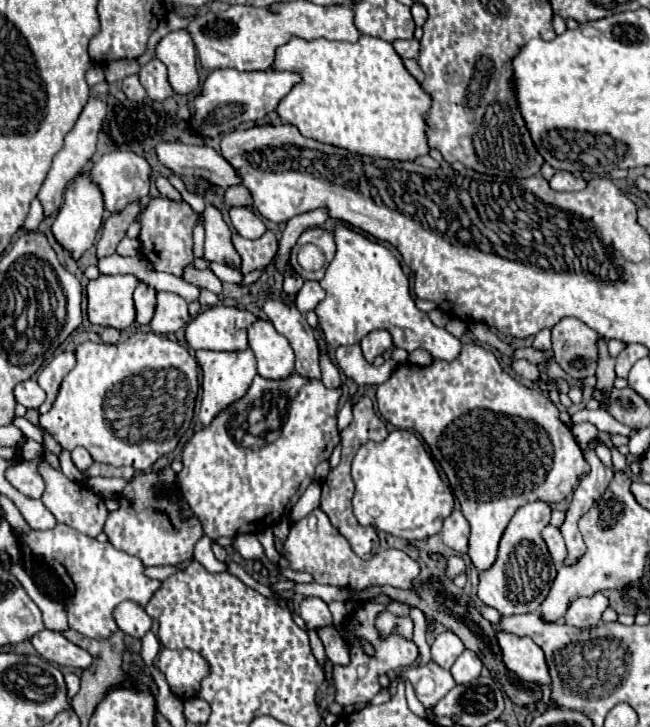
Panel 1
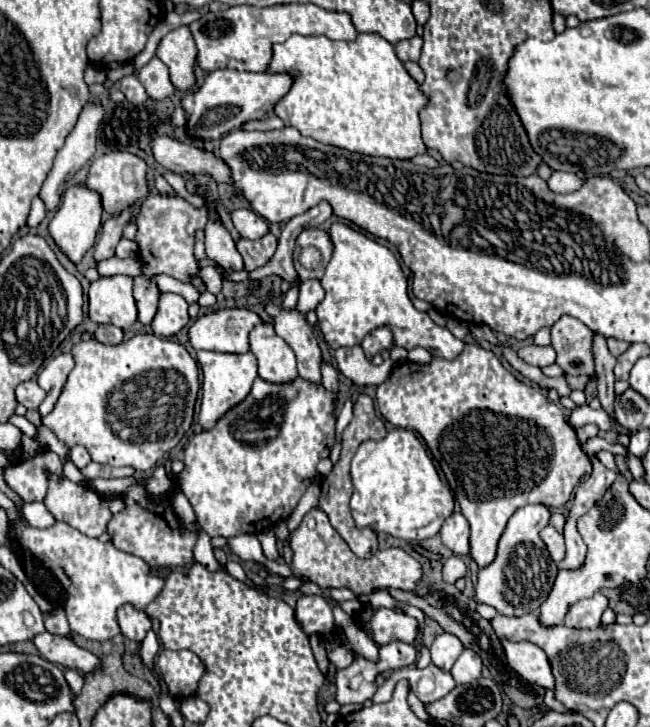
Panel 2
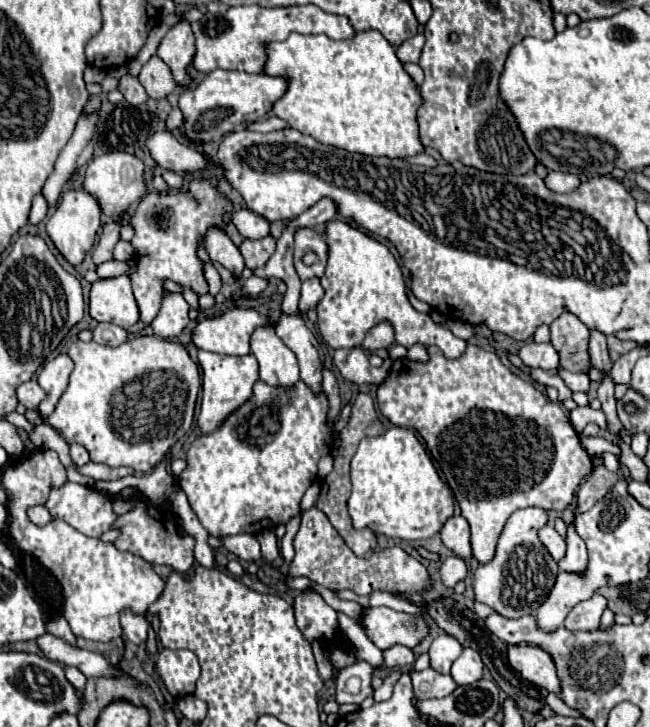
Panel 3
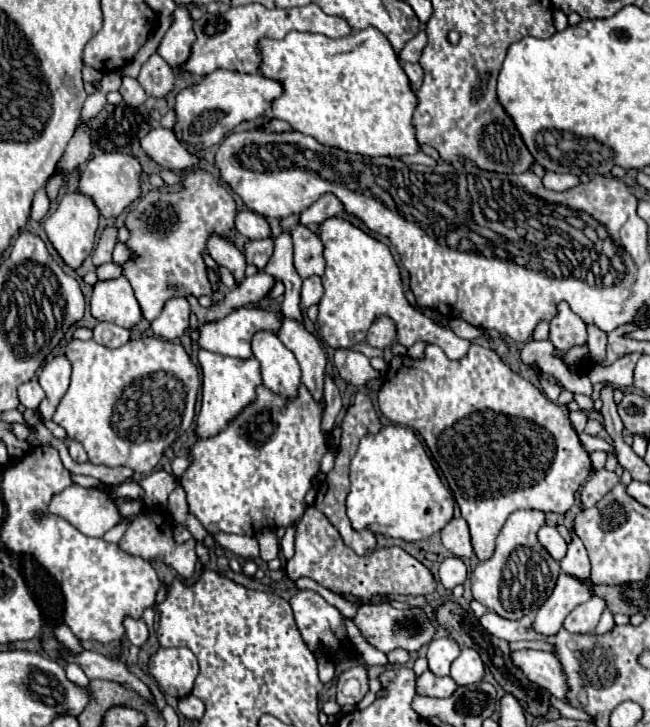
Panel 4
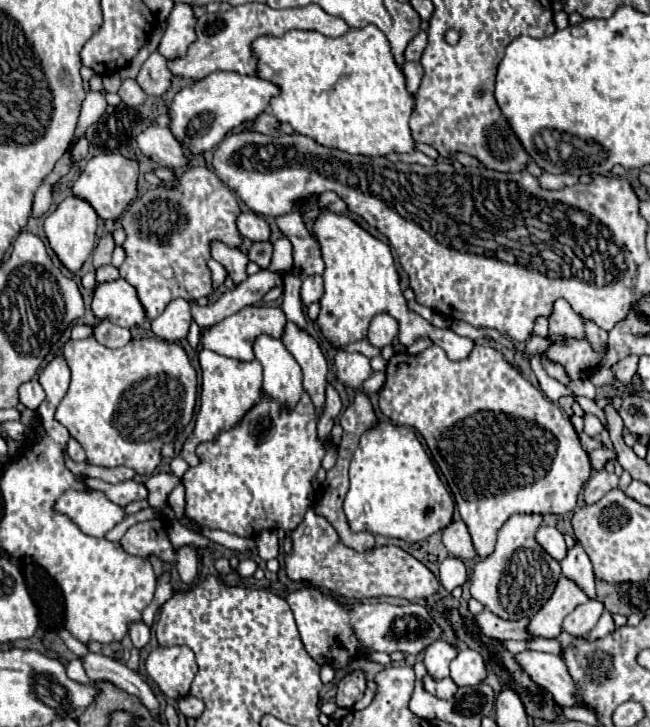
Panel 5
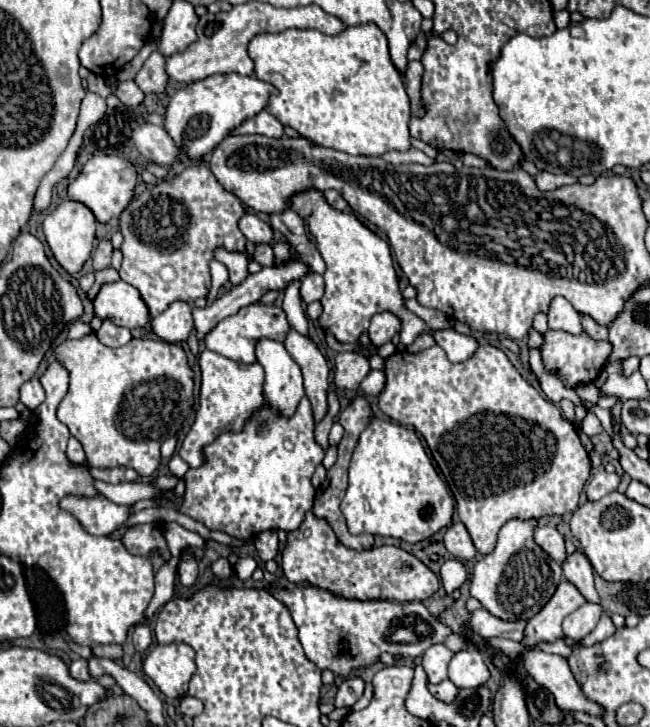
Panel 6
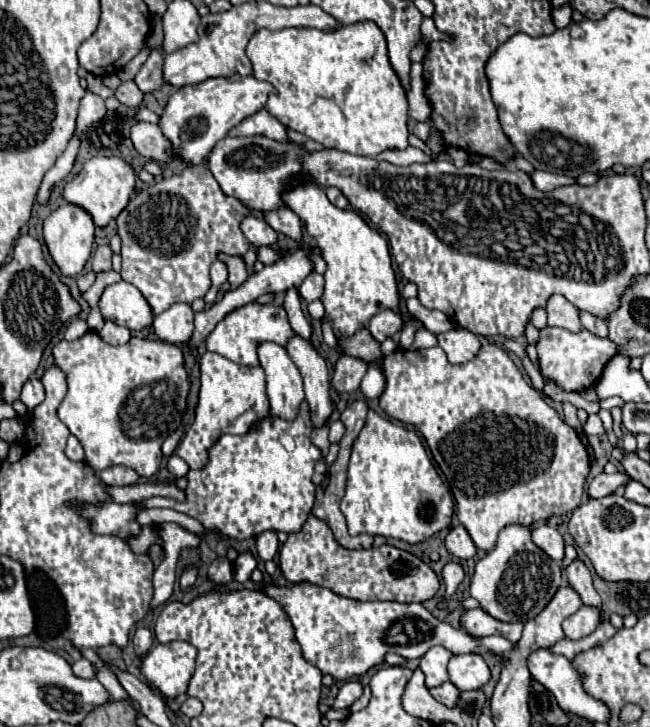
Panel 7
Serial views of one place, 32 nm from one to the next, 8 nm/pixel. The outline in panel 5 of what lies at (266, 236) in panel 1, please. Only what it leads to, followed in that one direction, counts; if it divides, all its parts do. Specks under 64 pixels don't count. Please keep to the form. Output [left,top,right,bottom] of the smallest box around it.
[246,242,272,268]

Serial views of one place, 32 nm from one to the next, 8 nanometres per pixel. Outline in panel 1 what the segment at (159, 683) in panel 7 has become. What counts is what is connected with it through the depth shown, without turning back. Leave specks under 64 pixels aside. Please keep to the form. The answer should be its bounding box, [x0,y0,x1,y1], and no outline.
[158,648,208,700]

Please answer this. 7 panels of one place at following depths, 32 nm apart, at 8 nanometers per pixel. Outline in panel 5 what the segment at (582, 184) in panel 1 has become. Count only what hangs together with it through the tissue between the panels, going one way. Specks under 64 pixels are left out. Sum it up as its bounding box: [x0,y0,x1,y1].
[540,172,578,190]

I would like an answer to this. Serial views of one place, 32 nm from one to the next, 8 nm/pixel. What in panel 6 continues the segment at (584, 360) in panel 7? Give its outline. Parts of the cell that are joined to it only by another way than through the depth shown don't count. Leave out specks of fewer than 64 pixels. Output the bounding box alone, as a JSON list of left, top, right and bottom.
[540,330,612,388]

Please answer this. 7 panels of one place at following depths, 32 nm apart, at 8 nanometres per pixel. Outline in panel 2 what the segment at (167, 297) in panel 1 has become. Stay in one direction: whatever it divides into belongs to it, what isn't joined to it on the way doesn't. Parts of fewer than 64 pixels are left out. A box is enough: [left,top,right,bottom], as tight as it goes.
[152,294,188,336]

